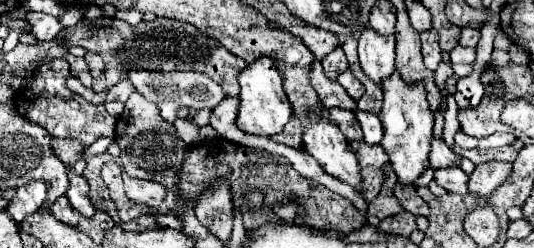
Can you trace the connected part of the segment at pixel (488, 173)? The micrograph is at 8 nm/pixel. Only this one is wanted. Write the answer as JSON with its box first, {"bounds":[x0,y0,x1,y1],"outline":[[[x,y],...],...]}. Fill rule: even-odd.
{"bounds":[467,162,513,200],"outline":[[[485,162],[475,166],[473,174],[469,176],[467,188],[479,200],[489,198],[503,182],[511,178],[513,166],[509,162]]]}

